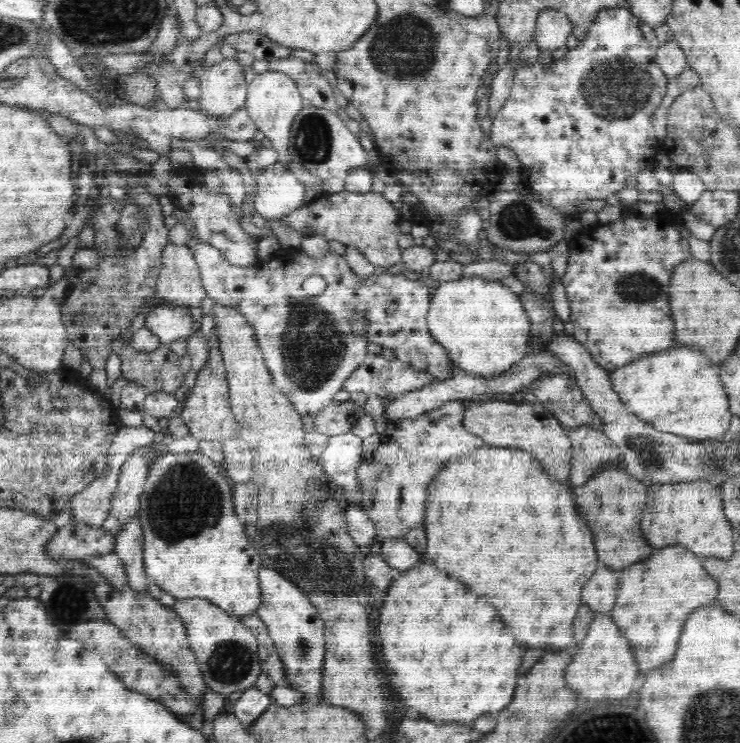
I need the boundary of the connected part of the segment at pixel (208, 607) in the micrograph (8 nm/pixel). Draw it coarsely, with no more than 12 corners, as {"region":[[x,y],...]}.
{"region":[[205,598],[176,599],[208,689],[228,698],[262,672],[252,631]]}

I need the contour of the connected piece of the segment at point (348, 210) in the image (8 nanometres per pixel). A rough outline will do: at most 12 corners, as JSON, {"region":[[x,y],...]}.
{"region":[[323,193],[282,217],[302,236],[401,262],[401,216],[383,194]]}

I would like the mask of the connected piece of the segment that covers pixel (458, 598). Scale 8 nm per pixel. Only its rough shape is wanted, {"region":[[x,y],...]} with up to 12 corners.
{"region":[[434,564],[383,595],[392,684],[428,720],[512,702],[524,648]]}

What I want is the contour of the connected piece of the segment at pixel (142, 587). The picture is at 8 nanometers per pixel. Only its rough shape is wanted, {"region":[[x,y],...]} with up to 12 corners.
{"region":[[136,514],[118,532],[113,552],[122,559],[126,588],[149,594],[143,530]]}

